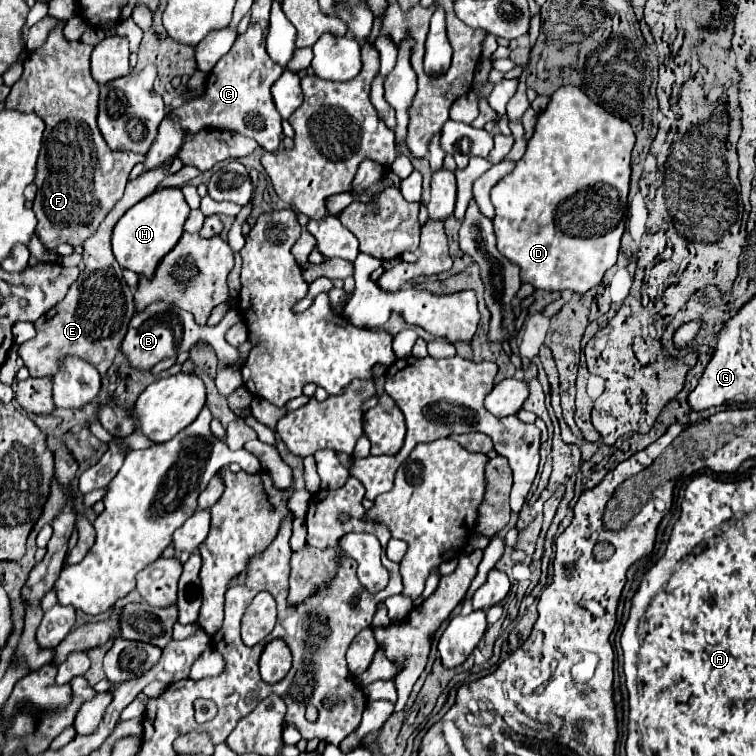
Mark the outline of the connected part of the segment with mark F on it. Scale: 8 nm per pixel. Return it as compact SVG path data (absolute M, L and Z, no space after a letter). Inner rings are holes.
M58 27L58 31L52 31L50 39L46 39L44 47L28 55L24 61L24 75L16 81L6 99L6 109L36 113L46 121L42 157L38 159L34 179L38 187L34 213L38 219L36 237L48 249L56 249L62 243L74 247L84 245L124 195L132 167L144 161L144 155L138 153L110 151L96 123L98 83L90 77L90 55L94 47L84 43L66 43L66 39L62 39L62 27ZM60 121L64 121L64 129L58 135Z

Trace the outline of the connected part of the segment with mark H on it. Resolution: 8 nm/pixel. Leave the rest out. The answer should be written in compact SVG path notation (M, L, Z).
M164 187L138 201L120 217L120 221L114 227L112 251L116 261L138 275L150 277L154 273L154 267L158 265L158 259L162 259L162 255L166 255L178 243L180 235L184 233L182 227L188 215L190 207L186 203L184 193L178 187Z

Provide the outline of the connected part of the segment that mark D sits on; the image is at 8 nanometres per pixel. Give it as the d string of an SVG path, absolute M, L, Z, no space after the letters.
M564 85L552 93L546 109L538 113L534 133L524 157L516 163L516 171L506 175L492 189L498 251L520 267L522 283L544 291L570 289L580 295L600 285L604 273L616 263L620 237L624 233L630 153L634 143L636 135L630 123L604 111L580 87Z

